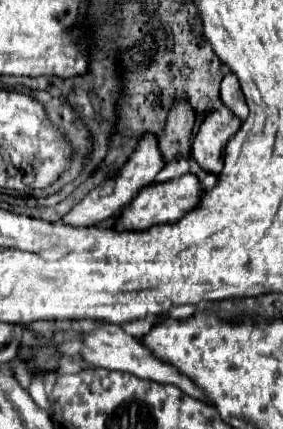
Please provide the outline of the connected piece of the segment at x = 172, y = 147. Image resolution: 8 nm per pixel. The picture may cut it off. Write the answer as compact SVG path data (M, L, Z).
M178 100L174 108L170 108L170 116L166 120L166 128L160 136L160 150L166 162L170 162L174 156L182 156L190 152L190 138L194 128L194 108L186 104L184 100Z

